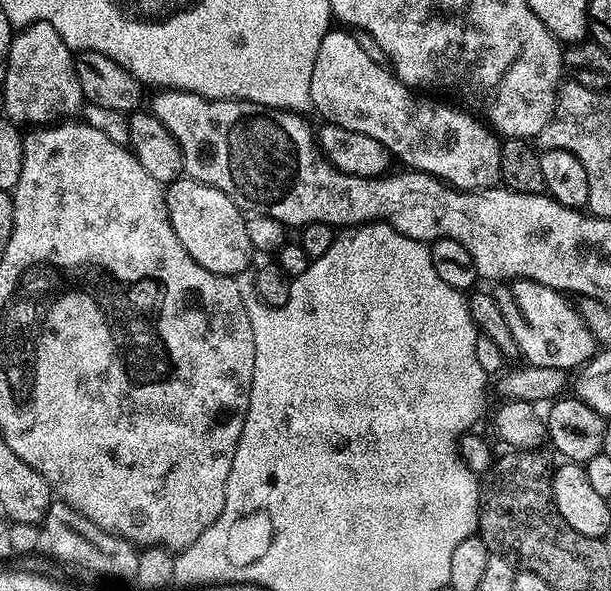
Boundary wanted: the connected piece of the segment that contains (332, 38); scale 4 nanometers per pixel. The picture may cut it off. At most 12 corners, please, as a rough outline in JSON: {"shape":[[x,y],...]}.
{"shape":[[330,28],[309,101],[457,190],[500,183],[502,139]]}

